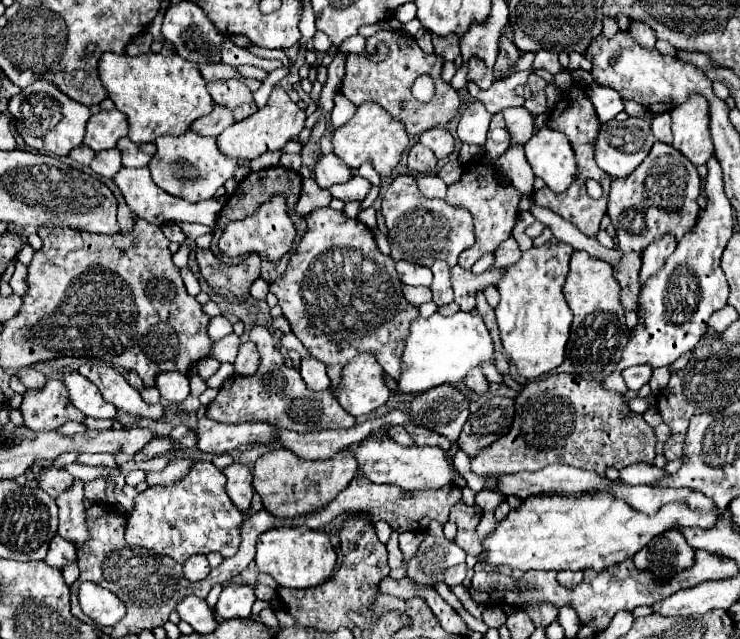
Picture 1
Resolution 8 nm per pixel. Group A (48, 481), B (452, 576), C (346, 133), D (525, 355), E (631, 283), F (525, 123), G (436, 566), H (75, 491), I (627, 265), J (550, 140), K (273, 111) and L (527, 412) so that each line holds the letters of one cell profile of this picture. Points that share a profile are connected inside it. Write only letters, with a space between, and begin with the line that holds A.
A
B
C
D
E I
F
G
H
J
K
L

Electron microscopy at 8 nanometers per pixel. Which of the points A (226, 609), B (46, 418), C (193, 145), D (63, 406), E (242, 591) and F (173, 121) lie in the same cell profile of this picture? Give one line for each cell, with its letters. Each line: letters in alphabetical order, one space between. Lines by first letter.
A E
B D
C
F

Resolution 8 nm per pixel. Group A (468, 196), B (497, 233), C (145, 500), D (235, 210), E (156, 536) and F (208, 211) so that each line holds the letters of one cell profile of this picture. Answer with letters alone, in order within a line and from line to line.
A B
C E
D
F

